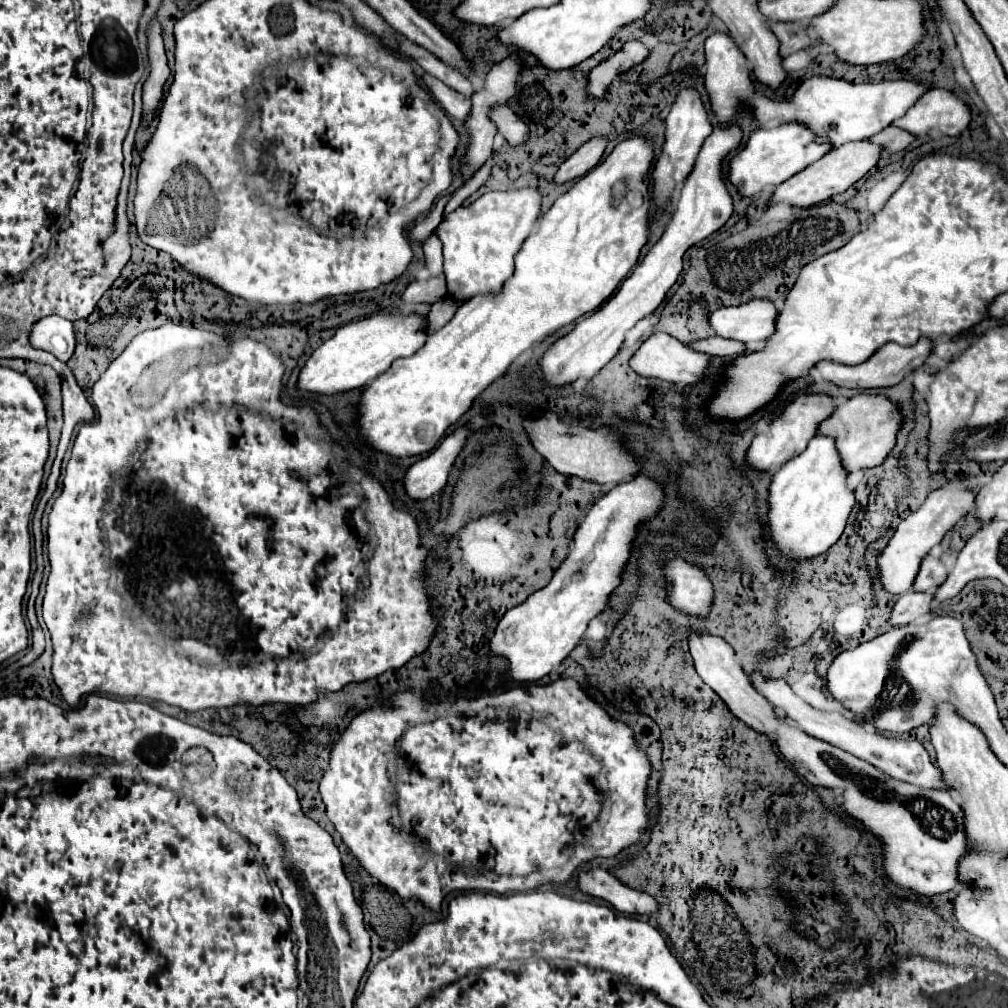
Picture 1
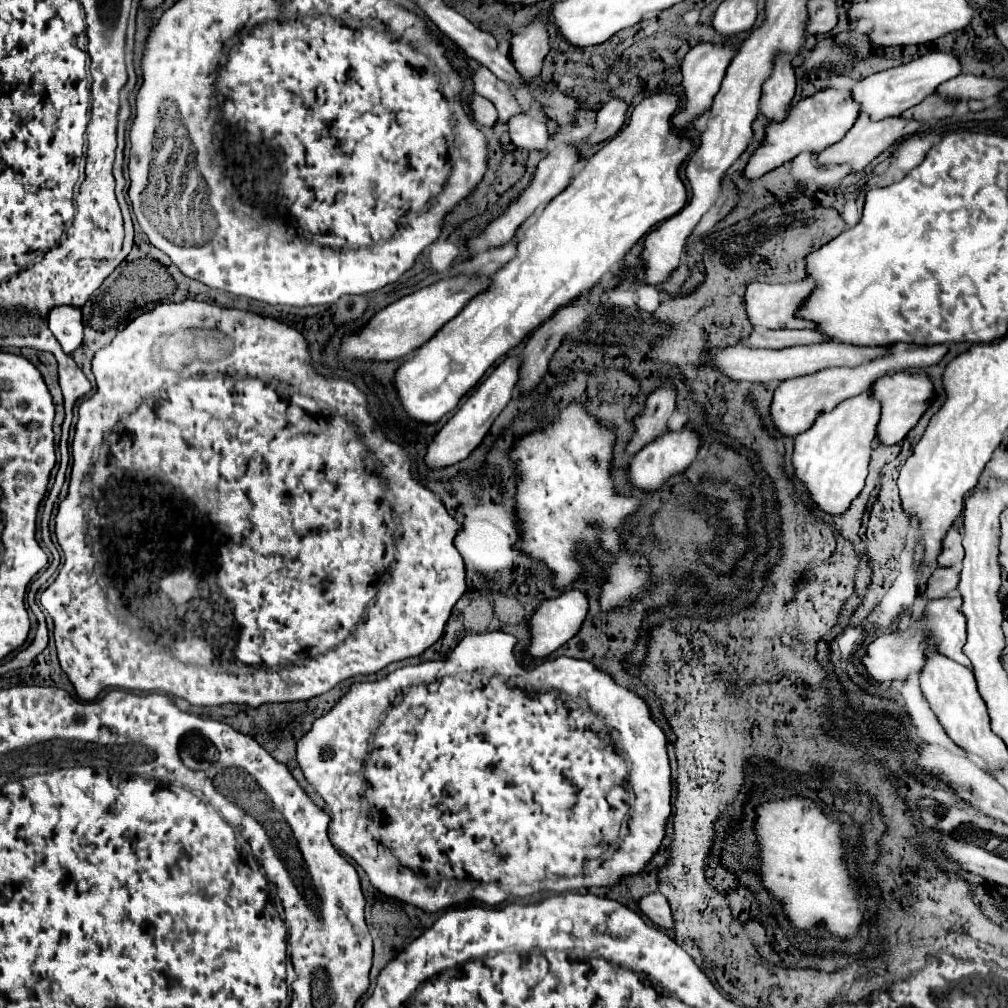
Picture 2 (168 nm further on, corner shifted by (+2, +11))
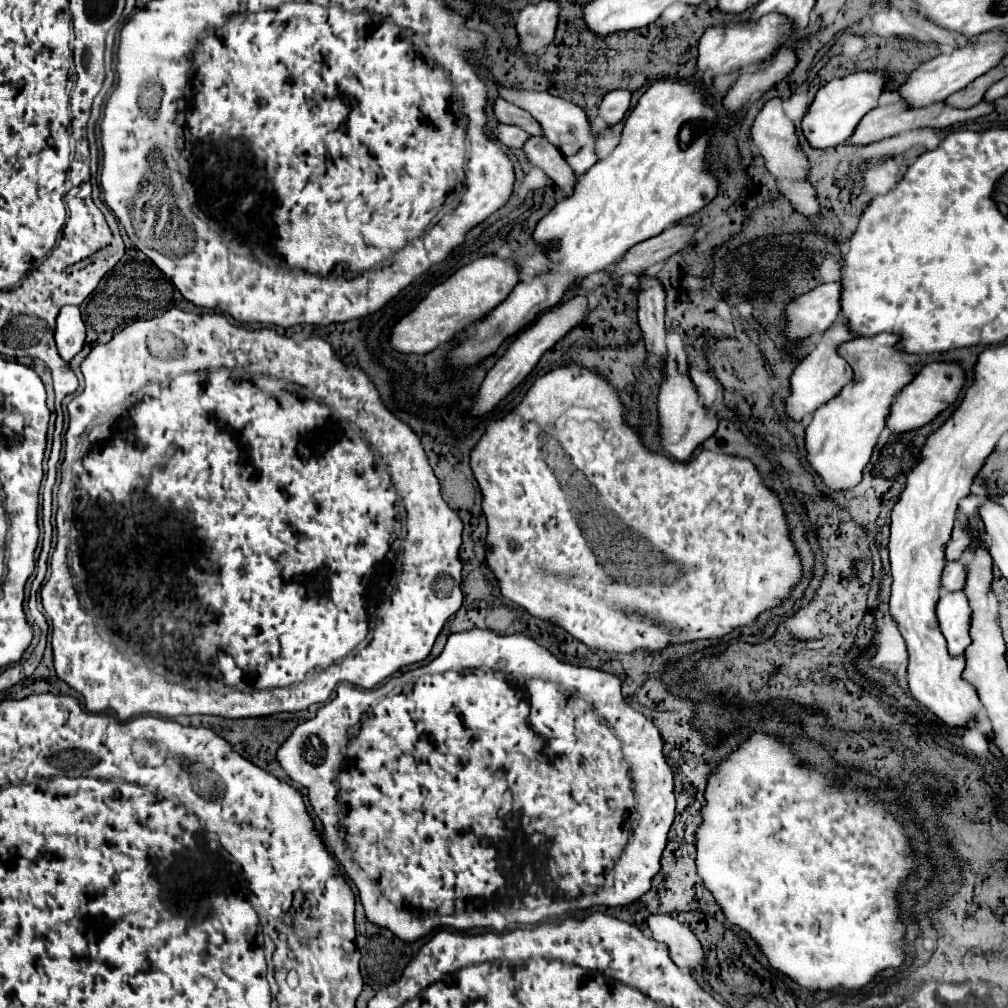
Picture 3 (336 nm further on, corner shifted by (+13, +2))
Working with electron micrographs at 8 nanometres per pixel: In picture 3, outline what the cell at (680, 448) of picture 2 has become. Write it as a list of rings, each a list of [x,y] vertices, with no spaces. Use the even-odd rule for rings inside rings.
[[[676,373],[674,377],[666,375],[660,385],[658,421],[660,421],[660,427],[658,427],[660,447],[668,457],[676,461],[688,461],[694,449],[716,431],[716,419],[708,419],[706,409],[698,405],[694,383],[690,381],[690,377],[684,377],[680,373]]]

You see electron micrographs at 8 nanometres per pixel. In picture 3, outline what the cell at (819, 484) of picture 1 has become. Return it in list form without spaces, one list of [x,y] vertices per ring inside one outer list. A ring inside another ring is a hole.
[[[880,333],[876,337],[850,339],[838,345],[838,353],[854,369],[854,379],[844,387],[844,391],[840,391],[838,399],[816,409],[804,435],[806,461],[830,493],[848,491],[862,481],[862,471],[884,429],[884,419],[888,417],[892,399],[914,375],[914,367],[906,363],[904,353],[894,349],[896,341],[896,335]]]

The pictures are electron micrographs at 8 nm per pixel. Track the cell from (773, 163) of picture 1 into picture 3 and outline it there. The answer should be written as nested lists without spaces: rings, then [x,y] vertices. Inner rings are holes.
[[[862,71],[852,73],[842,79],[832,79],[830,83],[822,85],[808,107],[808,113],[802,119],[802,135],[814,149],[838,147],[842,145],[848,135],[852,135],[856,123],[878,103],[878,97],[884,87],[884,73],[882,71]]]

